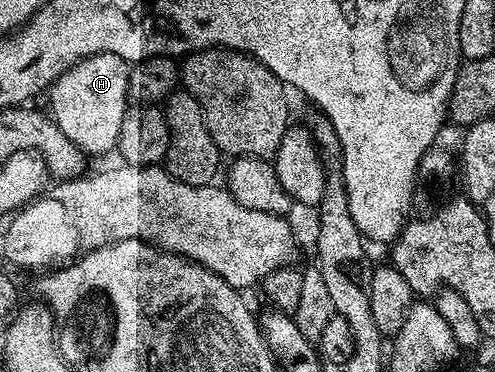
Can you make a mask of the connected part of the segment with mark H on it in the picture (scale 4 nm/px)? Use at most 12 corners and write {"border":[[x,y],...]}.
{"border":[[92,54],[48,89],[87,157],[113,153],[131,65]]}

